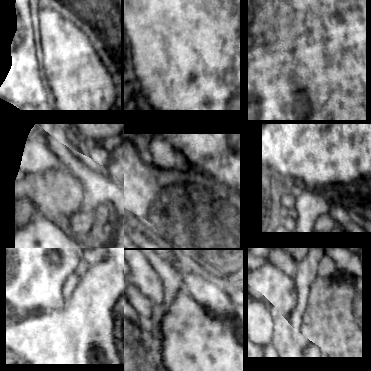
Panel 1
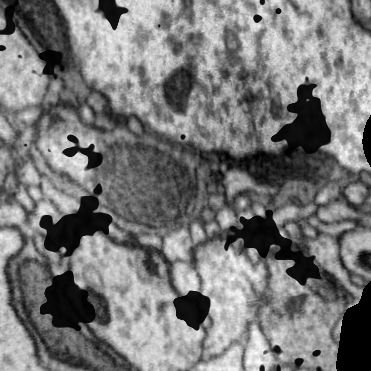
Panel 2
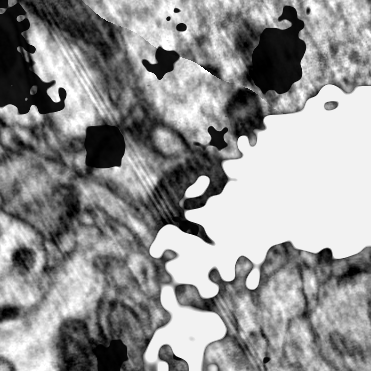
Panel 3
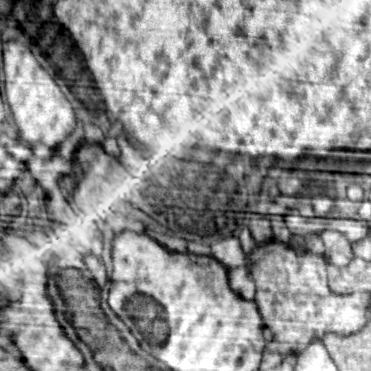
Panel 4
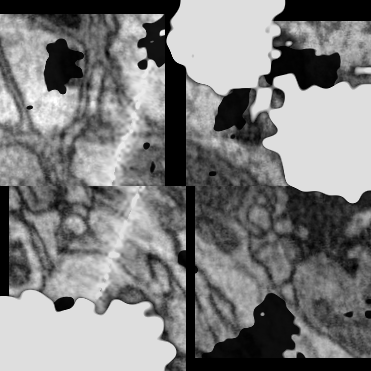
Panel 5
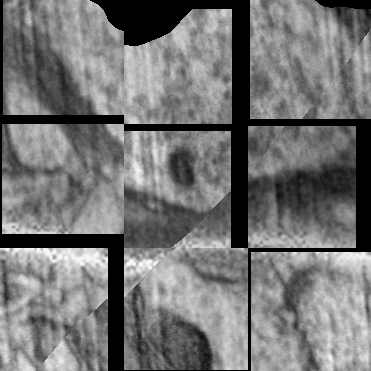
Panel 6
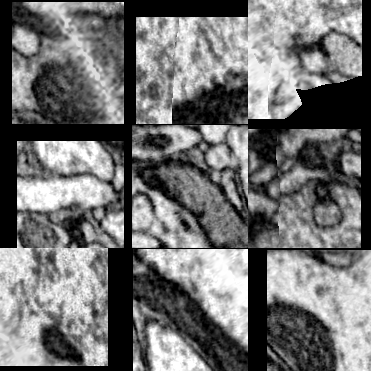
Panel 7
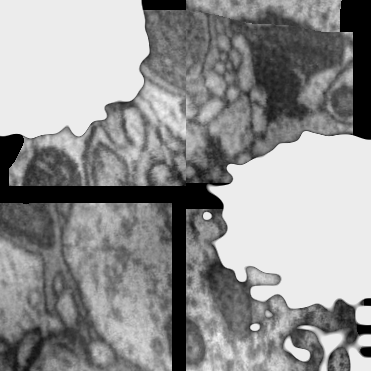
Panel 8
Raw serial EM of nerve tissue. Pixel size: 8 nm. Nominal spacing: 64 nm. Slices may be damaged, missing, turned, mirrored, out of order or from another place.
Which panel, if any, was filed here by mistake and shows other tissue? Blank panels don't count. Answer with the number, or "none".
none

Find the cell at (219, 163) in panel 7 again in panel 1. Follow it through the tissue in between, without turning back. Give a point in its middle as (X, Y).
(149, 283)

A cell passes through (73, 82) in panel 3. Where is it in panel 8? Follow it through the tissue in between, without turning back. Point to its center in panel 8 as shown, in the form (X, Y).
(10, 282)

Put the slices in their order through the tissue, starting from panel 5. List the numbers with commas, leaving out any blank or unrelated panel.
5, 8, 3, 1, 2, 4, 6, 7

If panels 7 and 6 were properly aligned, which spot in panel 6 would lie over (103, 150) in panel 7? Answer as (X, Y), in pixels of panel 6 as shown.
(74, 151)

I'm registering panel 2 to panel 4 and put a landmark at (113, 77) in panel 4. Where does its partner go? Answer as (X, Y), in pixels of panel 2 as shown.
(88, 47)

